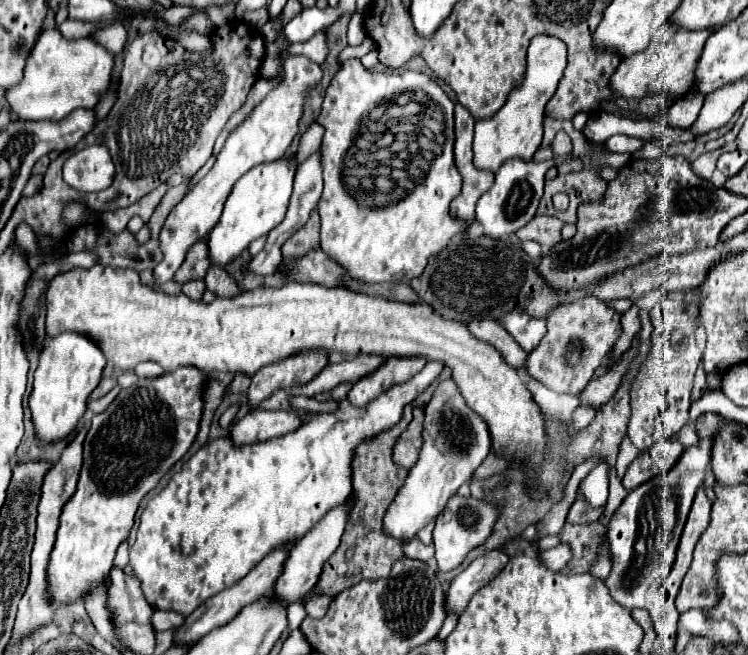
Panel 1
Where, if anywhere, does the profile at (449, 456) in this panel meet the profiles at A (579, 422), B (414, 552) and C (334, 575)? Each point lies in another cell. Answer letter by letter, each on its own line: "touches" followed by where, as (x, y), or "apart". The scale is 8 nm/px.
A: apart
B: touches (409, 540)
C: touches (386, 511)

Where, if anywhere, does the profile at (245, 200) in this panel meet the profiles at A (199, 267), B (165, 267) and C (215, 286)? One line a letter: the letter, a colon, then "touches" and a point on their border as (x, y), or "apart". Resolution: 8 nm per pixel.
A: touches (208, 253)
B: touches (235, 184)
C: touches (218, 265)

